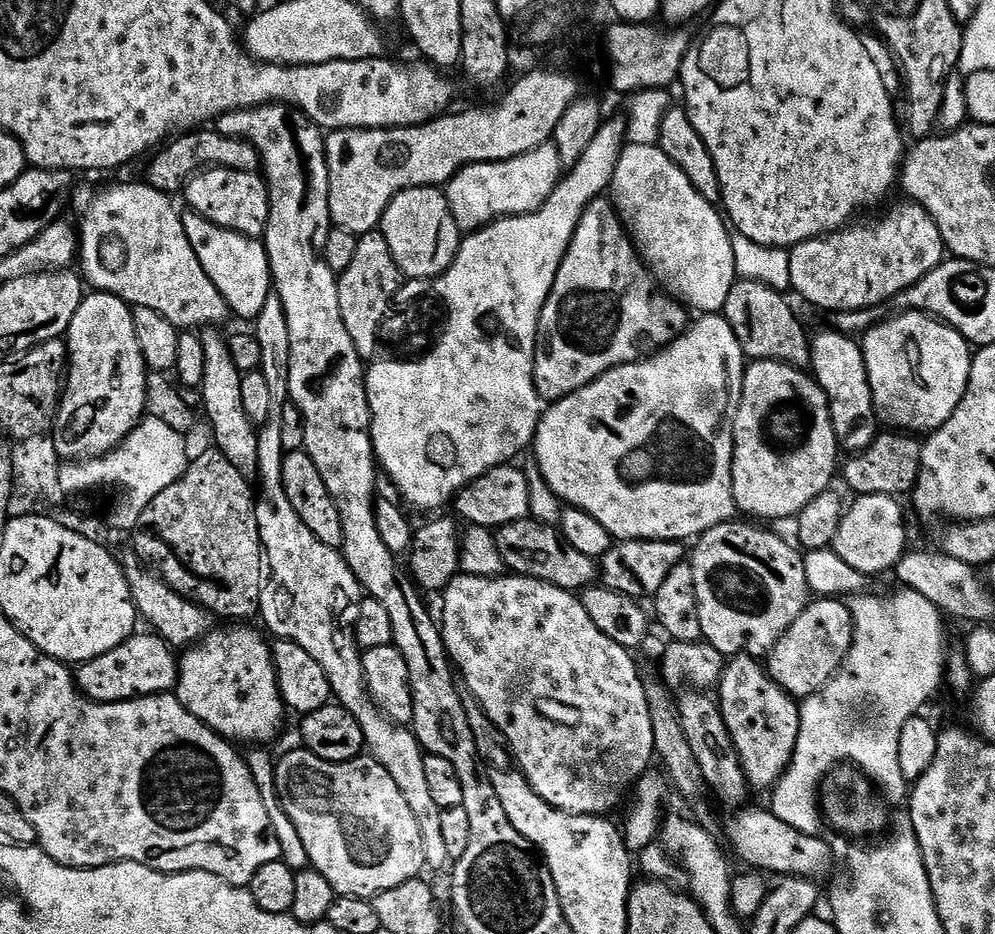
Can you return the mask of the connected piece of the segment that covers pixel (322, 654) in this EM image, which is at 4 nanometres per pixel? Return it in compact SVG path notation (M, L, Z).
M274 294L266 298L262 314L258 314L254 321L254 335L258 338L258 347L262 349L262 362L258 370L262 378L266 378L269 387L269 412L266 413L266 422L258 430L256 501L258 530L264 544L266 568L270 573L264 591L260 593L259 615L264 616L263 627L269 633L272 631L273 637L302 646L302 650L306 650L306 654L310 654L310 658L314 658L314 662L322 666L332 687L335 703L345 708L358 722L358 726L362 726L367 755L378 761L382 770L390 774L390 778L394 778L398 790L402 790L402 798L406 798L410 811L414 813L418 830L422 830L425 865L440 872L453 861L446 850L446 841L442 834L442 809L438 802L434 802L426 783L426 753L411 727L395 724L380 711L364 681L362 649L356 643L355 631L349 627L355 625L356 609L360 607L362 599L358 578L348 568L348 563L337 549L318 542L318 538L310 534L306 522L302 522L302 518L294 514L294 506L290 506L290 498L286 498L286 486L282 482L282 466L286 455L282 446L282 425L283 411L290 402L290 325L286 323L282 298Z

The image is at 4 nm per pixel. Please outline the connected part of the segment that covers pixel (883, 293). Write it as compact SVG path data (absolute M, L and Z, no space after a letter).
M915 202L903 203L894 205L885 214L884 220L872 220L869 224L853 223L836 232L829 232L827 236L816 236L812 240L797 244L788 254L792 292L816 308L825 308L829 314L857 312L863 308L887 305L887 300L888 303L895 301L896 296L902 294L902 290L914 286L918 278L926 278L930 270L943 264L946 259L942 234L934 218L930 218L922 205Z

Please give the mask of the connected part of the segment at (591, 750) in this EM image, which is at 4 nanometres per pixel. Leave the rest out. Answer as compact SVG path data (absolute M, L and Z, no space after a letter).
M457 574L442 593L444 609L438 612L440 637L444 639L444 648L452 661L463 687L474 694L480 708L490 714L490 722L498 726L504 739L508 741L513 761L520 773L527 778L530 786L540 798L550 806L563 812L579 816L607 817L624 800L628 791L637 787L636 783L644 776L644 771L651 766L656 756L654 742L654 725L650 722L650 706L646 702L646 690L642 686L640 668L632 661L633 653L627 648L618 646L614 638L606 638L598 626L586 614L583 599L577 593L567 592L558 586L550 586L550 582L542 582L538 578L505 574L502 576L466 576Z

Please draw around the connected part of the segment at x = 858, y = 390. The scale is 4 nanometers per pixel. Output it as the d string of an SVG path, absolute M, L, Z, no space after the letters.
M835 330L820 332L817 336L811 337L812 363L810 372L824 387L824 392L828 395L828 405L834 422L836 440L841 449L848 454L866 450L866 446L870 446L870 442L874 442L874 438L878 434L878 427L876 428L878 417L866 374L864 349L857 341L855 344L852 340L855 339L851 335Z

